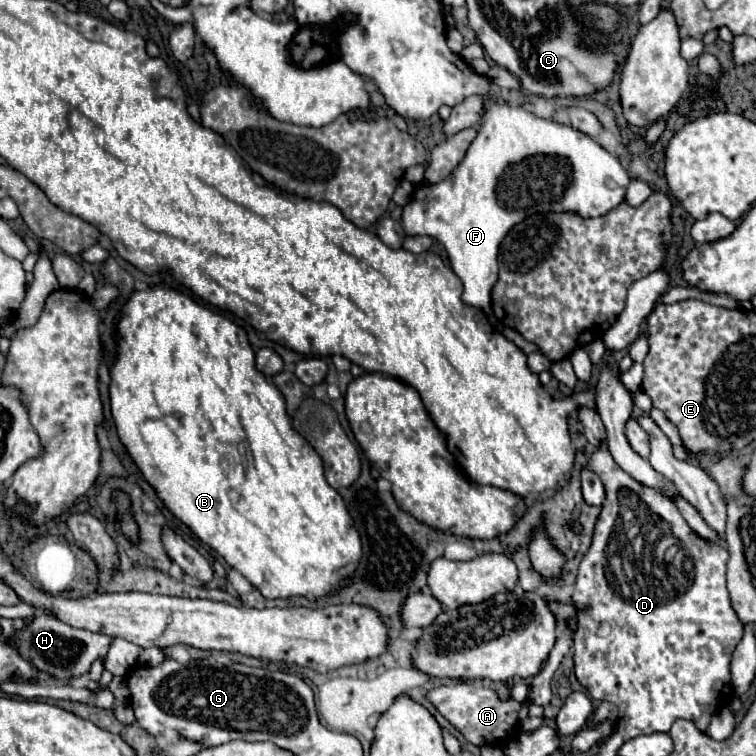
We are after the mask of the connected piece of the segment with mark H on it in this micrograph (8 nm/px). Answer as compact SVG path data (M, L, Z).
M48 615L48 617L30 619L28 625L16 633L16 645L20 649L20 655L24 659L32 661L32 665L38 667L40 671L44 671L60 681L72 681L74 677L88 673L90 665L100 655L106 655L110 637L98 635L98 633L92 633L86 629L74 629L68 623L60 621L58 617Z

